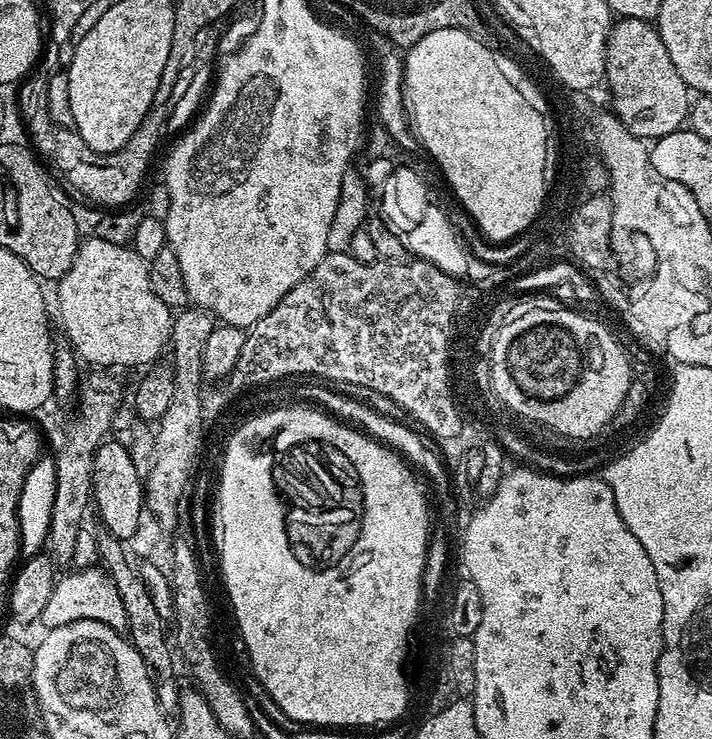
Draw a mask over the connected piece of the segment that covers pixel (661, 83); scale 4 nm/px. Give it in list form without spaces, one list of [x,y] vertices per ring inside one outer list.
[[[620,18],[613,23],[606,42],[604,80],[612,95],[611,111],[645,142],[655,142],[685,127],[690,90],[678,75],[655,23],[638,18]]]

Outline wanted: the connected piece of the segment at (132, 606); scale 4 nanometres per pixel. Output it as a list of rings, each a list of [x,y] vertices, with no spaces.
[[[100,532],[95,535],[97,555],[105,568],[105,571],[111,577],[118,590],[119,597],[122,598],[122,604],[126,609],[128,622],[128,638],[131,640],[138,654],[142,657],[142,662],[146,663],[146,672],[155,686],[156,697],[159,706],[166,714],[173,713],[179,709],[181,688],[178,688],[178,682],[174,676],[174,650],[168,646],[166,638],[166,622],[158,614],[154,607],[154,602],[149,596],[148,588],[140,582],[139,575],[135,567],[130,567],[124,550],[123,541],[114,538],[107,532]]]

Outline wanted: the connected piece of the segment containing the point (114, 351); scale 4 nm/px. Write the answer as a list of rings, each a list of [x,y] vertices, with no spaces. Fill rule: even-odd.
[[[88,239],[81,243],[70,270],[66,270],[64,277],[55,285],[60,324],[68,335],[67,343],[85,365],[92,364],[88,366],[100,370],[136,368],[139,364],[158,359],[160,351],[169,347],[174,312],[165,306],[162,298],[158,298],[150,286],[149,261],[141,258],[130,246]]]

